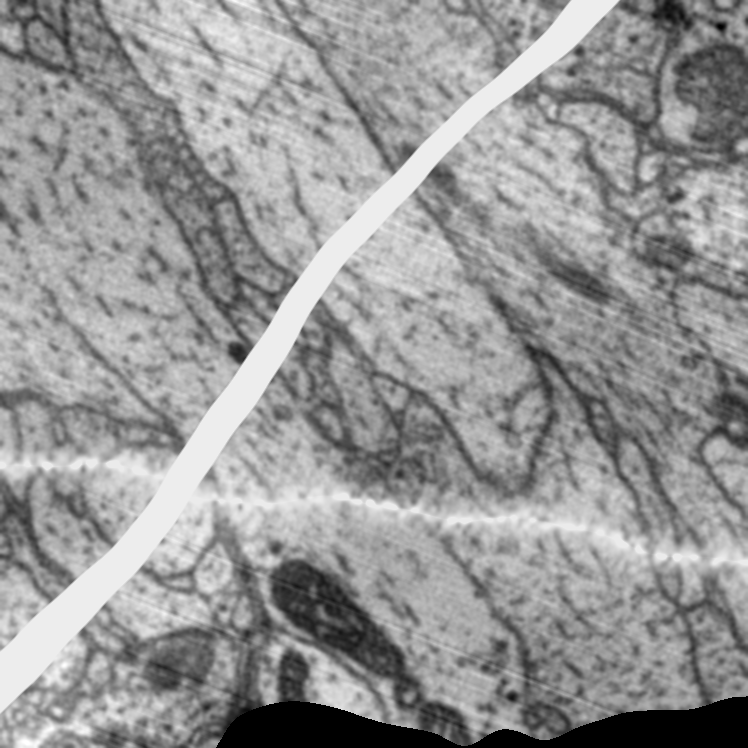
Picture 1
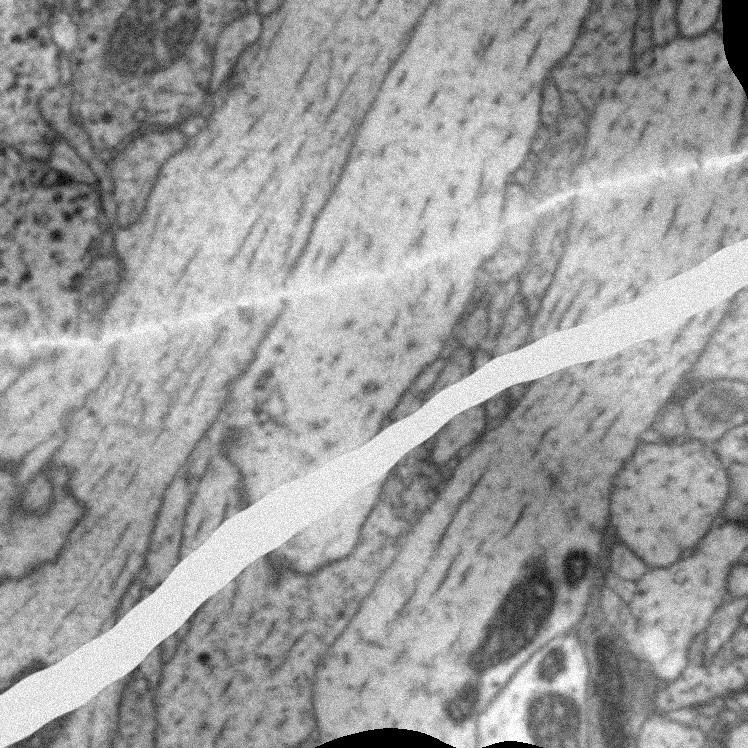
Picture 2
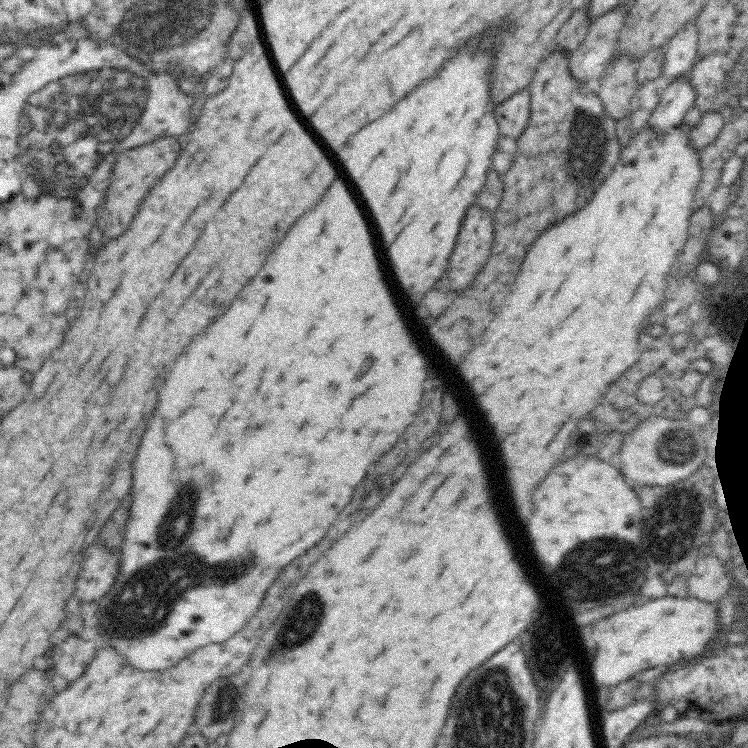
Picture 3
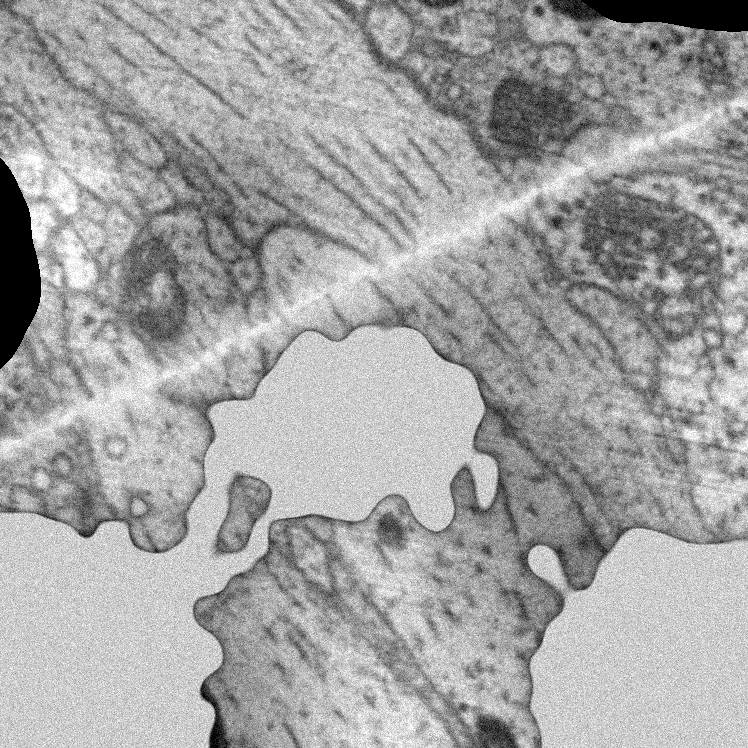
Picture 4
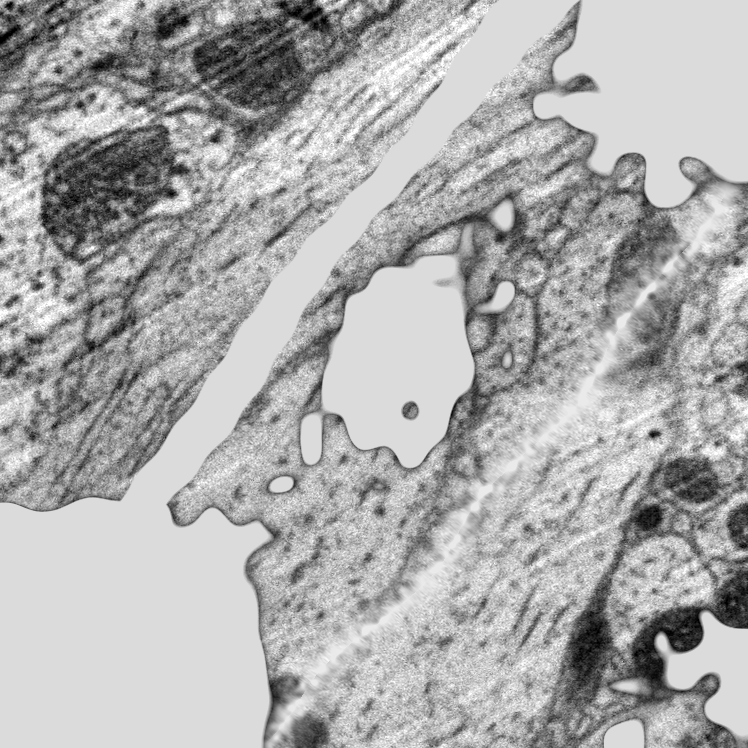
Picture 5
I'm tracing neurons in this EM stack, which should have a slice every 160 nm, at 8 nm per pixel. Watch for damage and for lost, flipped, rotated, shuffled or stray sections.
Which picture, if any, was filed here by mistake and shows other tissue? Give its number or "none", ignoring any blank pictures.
none

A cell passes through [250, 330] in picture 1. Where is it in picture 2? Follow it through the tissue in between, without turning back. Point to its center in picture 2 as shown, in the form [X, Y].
[516, 326]

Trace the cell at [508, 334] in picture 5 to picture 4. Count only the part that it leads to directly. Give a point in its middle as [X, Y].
[246, 377]

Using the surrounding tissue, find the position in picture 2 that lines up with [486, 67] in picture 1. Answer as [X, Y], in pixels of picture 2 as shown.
[240, 87]

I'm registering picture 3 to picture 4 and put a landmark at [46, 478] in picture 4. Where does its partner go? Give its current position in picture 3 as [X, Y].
[671, 346]

